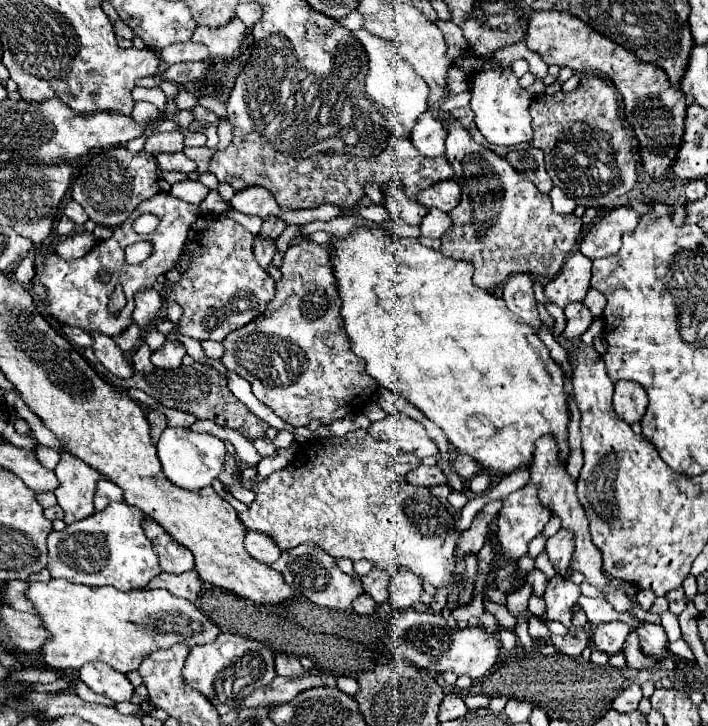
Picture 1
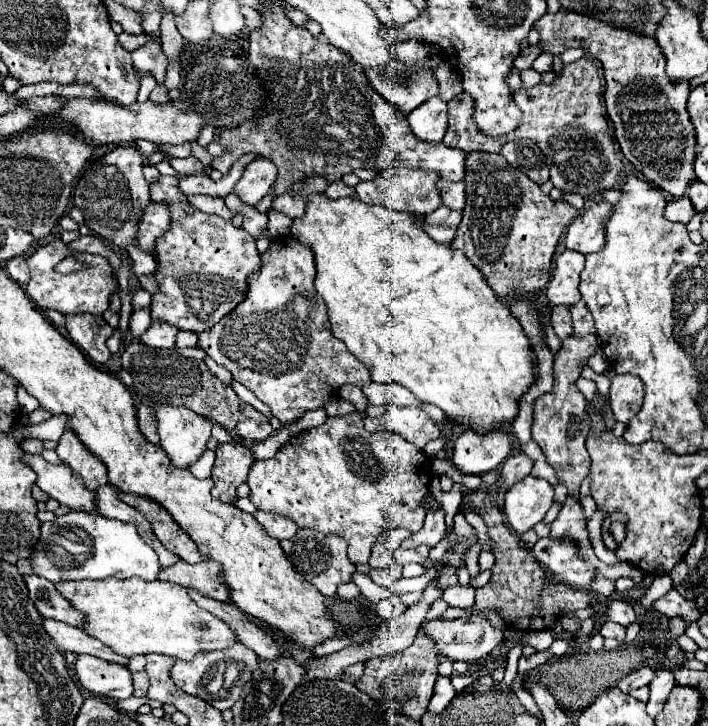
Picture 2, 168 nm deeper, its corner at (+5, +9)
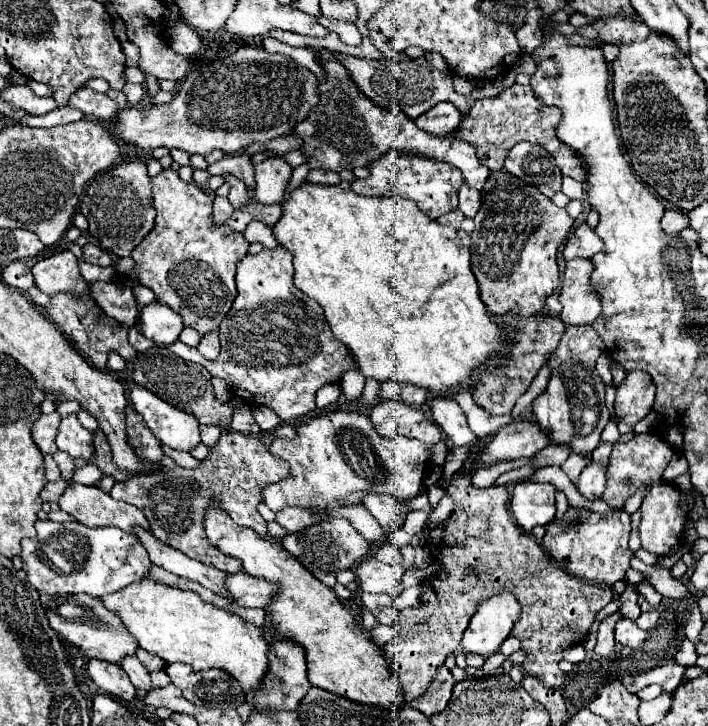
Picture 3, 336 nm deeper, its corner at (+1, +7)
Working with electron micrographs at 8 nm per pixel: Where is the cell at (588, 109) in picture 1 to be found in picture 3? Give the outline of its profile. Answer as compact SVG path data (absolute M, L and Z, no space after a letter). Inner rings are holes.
M514 83L512 87L508 87L496 97L474 101L468 113L462 113L462 121L458 129L454 131L454 137L460 141L472 143L476 147L478 161L492 171L498 171L504 165L504 159L514 143L518 141L538 143L556 159L562 175L572 177L580 183L586 183L588 173L586 173L582 157L574 153L574 149L568 149L568 145L558 141L556 137L556 125L560 123L560 119L562 119L562 111L558 107L544 105L544 101L538 95L534 95L534 89L530 85Z

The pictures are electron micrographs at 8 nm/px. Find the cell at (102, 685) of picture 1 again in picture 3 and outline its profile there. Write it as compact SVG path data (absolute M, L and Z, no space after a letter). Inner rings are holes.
M90 659L88 675L90 675L90 679L94 681L94 685L98 689L102 689L104 693L108 693L112 697L132 701L134 695L136 695L136 687L130 683L124 669L120 665L116 665L116 663Z

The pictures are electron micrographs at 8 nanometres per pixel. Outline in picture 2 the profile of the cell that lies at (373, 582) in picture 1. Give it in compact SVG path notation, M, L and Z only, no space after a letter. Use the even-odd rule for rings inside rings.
M386 531L384 535L380 535L380 539L376 541L376 545L372 547L372 555L370 555L370 559L368 559L368 565L374 567L374 569L376 569L376 567L388 567L388 565L394 563L392 553L384 551L384 549L386 549L386 547L384 547L386 539L388 539L388 531Z

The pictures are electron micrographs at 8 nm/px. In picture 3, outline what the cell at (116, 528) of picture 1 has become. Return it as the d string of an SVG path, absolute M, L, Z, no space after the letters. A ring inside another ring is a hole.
M36 521L36 537L22 541L20 557L30 583L38 593L48 595L88 593L102 597L134 581L142 581L152 569L146 549L134 535L118 527L88 527L78 521Z

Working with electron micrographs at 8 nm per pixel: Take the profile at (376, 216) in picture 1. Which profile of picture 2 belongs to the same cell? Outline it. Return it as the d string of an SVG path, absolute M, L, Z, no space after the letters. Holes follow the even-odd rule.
M258 157L254 163L250 163L242 175L242 179L236 183L234 193L248 205L256 205L272 187L278 171L270 159Z

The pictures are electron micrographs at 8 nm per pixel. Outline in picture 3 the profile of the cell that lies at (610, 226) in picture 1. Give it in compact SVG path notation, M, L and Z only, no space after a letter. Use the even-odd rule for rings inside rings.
M582 223L578 225L566 239L566 245L564 245L564 259L570 261L574 257L586 257L586 259L592 259L596 253L602 251L602 239L598 237L598 233L588 225L588 223Z

